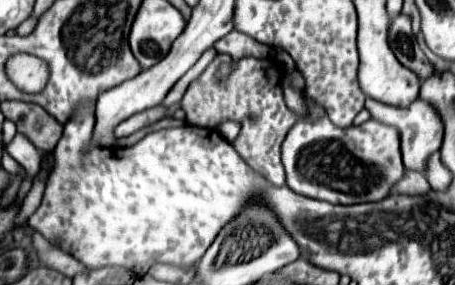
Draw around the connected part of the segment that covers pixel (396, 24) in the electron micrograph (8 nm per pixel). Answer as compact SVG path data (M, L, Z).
M395 16L391 20L389 26L389 46L393 50L393 54L397 56L397 60L409 68L411 72L415 72L421 80L427 80L435 74L433 64L425 58L425 54L421 52L413 32L411 32L411 20L409 16Z

